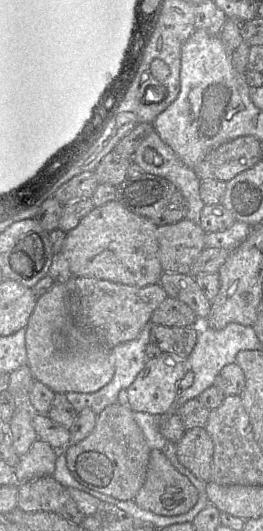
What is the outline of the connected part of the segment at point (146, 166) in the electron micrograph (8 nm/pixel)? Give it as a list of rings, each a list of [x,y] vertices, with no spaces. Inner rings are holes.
[[[153,131],[139,145],[132,156],[132,161],[139,165],[146,174],[156,175],[174,183],[188,203],[186,218],[200,224],[201,210],[205,205],[200,197],[201,179],[161,139],[156,131]],[[147,148],[154,148],[163,156],[161,166],[153,166],[145,161],[144,152]]]

